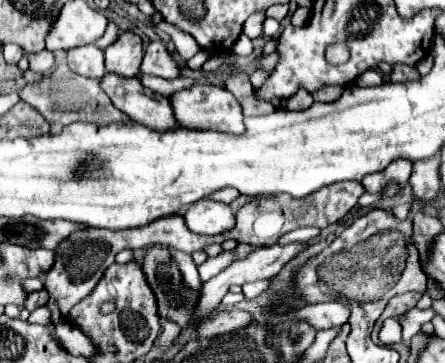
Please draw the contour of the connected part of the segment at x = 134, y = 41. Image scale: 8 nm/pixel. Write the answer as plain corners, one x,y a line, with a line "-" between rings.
121,33
115,43
105,49
105,67
121,77
135,77
143,59
141,37
135,33

